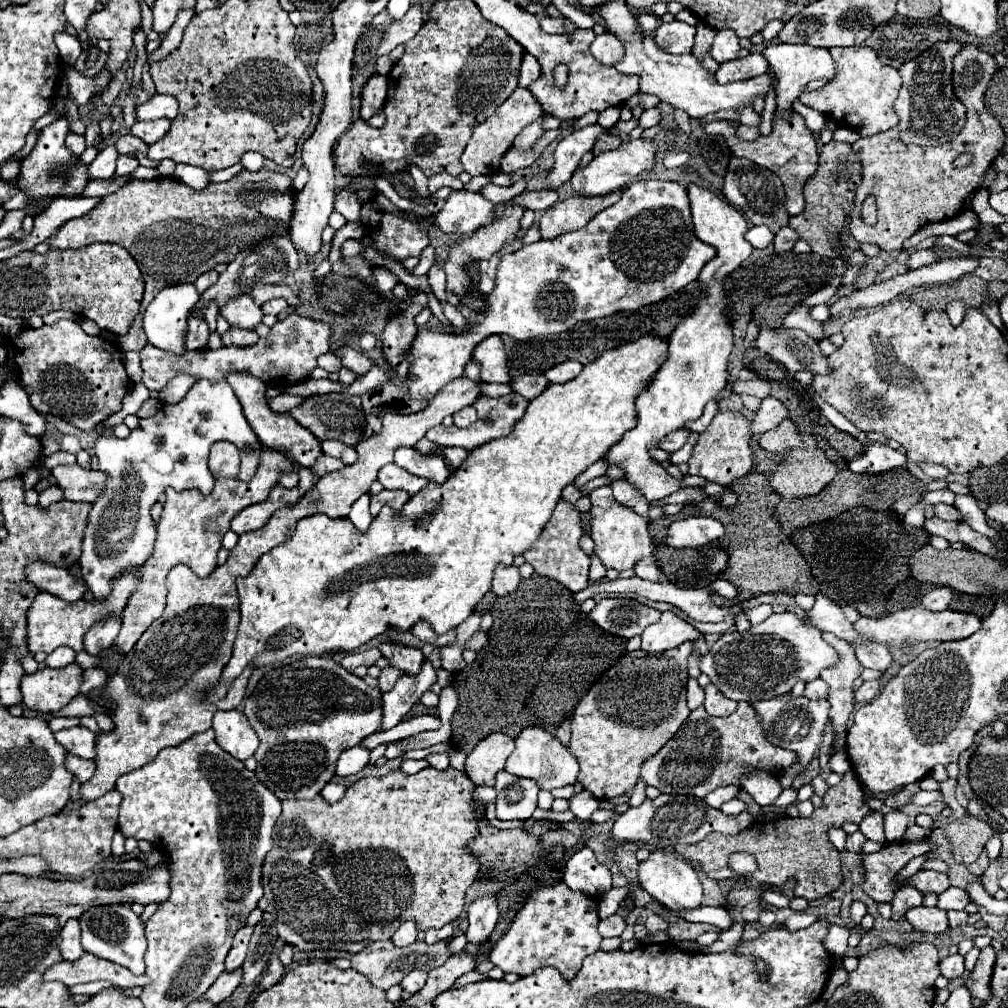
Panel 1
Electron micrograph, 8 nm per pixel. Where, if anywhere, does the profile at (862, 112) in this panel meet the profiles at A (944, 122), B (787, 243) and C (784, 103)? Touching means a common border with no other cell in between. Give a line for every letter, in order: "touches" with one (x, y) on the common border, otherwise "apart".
A: touches (896, 97)
B: apart
C: touches (835, 63)

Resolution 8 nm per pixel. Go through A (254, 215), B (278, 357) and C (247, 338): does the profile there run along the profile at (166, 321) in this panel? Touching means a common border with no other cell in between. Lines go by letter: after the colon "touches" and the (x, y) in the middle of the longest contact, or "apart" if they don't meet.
A: touches (150, 302)
B: touches (164, 349)
C: apart

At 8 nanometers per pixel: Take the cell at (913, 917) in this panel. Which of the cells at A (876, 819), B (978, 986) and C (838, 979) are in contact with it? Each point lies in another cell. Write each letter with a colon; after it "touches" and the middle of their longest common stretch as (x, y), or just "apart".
A: apart
B: apart
C: apart

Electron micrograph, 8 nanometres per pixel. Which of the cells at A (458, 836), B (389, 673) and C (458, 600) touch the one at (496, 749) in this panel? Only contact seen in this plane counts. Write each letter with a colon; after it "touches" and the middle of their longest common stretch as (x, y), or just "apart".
A: touches (468, 777)
B: apart
C: apart

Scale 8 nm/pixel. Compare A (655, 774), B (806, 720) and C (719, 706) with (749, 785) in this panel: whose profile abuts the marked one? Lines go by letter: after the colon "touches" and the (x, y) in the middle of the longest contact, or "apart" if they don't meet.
A: touches (754, 769)
B: touches (779, 782)
C: apart

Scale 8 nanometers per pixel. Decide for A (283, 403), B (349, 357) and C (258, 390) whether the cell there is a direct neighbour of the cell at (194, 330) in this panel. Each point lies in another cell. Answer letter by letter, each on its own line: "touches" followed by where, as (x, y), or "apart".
A: apart
B: apart
C: apart

